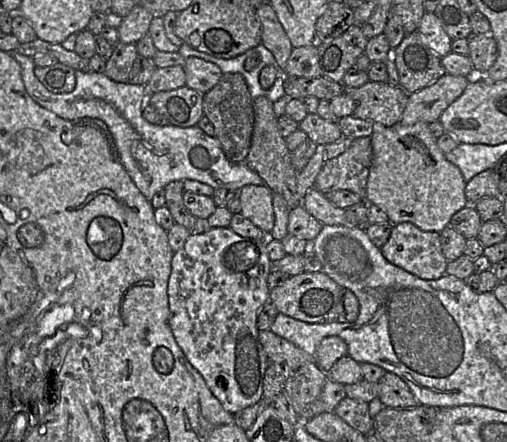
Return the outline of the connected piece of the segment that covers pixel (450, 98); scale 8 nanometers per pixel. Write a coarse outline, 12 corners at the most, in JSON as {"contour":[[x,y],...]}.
{"contour":[[446,73],[408,95],[402,125],[439,121],[471,77]]}

